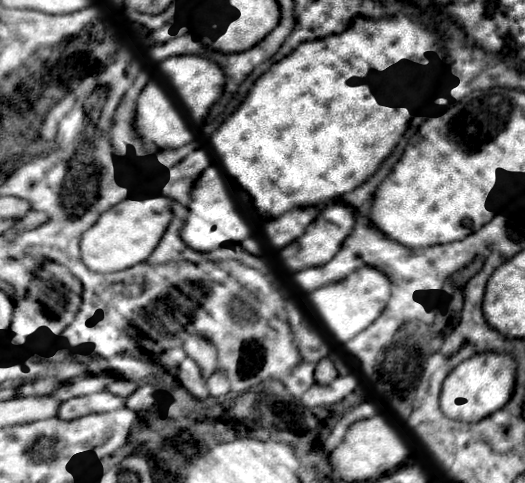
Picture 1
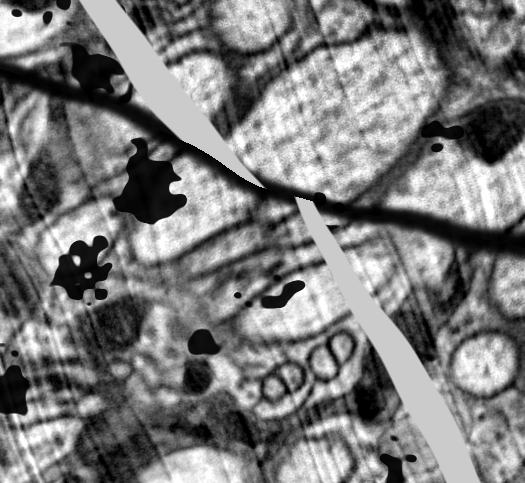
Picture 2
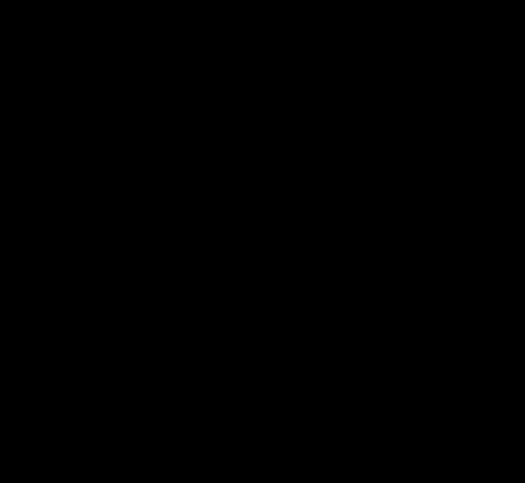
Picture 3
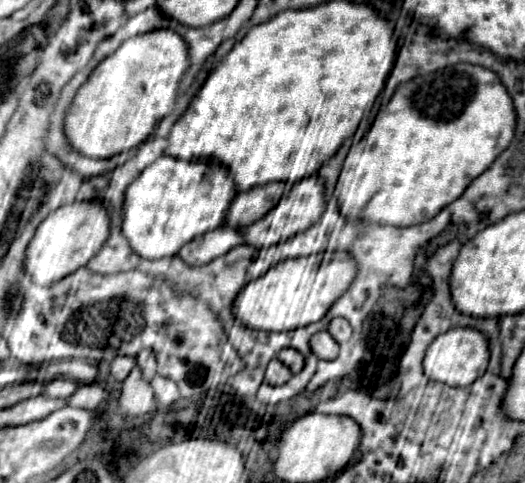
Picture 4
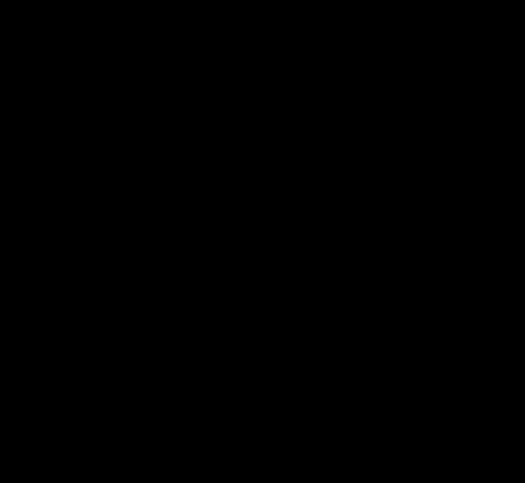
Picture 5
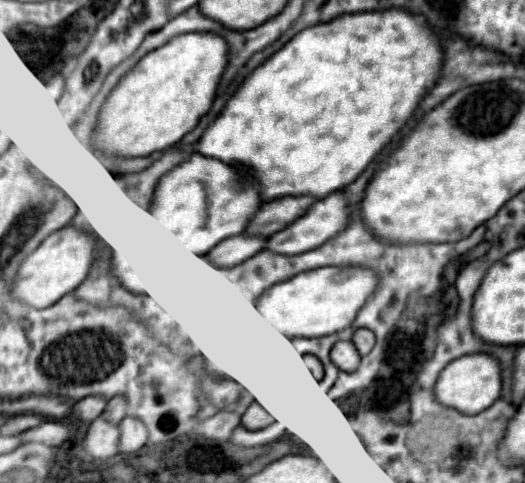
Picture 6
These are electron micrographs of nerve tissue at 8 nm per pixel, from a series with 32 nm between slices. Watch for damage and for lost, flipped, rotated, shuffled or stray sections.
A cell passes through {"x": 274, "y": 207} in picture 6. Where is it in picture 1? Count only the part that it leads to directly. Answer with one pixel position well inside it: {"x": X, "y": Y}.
{"x": 285, "y": 230}

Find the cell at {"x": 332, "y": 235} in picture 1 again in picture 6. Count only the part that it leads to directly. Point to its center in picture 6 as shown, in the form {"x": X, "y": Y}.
{"x": 328, "y": 216}

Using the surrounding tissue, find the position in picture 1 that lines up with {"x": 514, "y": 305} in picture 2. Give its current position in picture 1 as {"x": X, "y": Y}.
{"x": 509, "y": 329}

